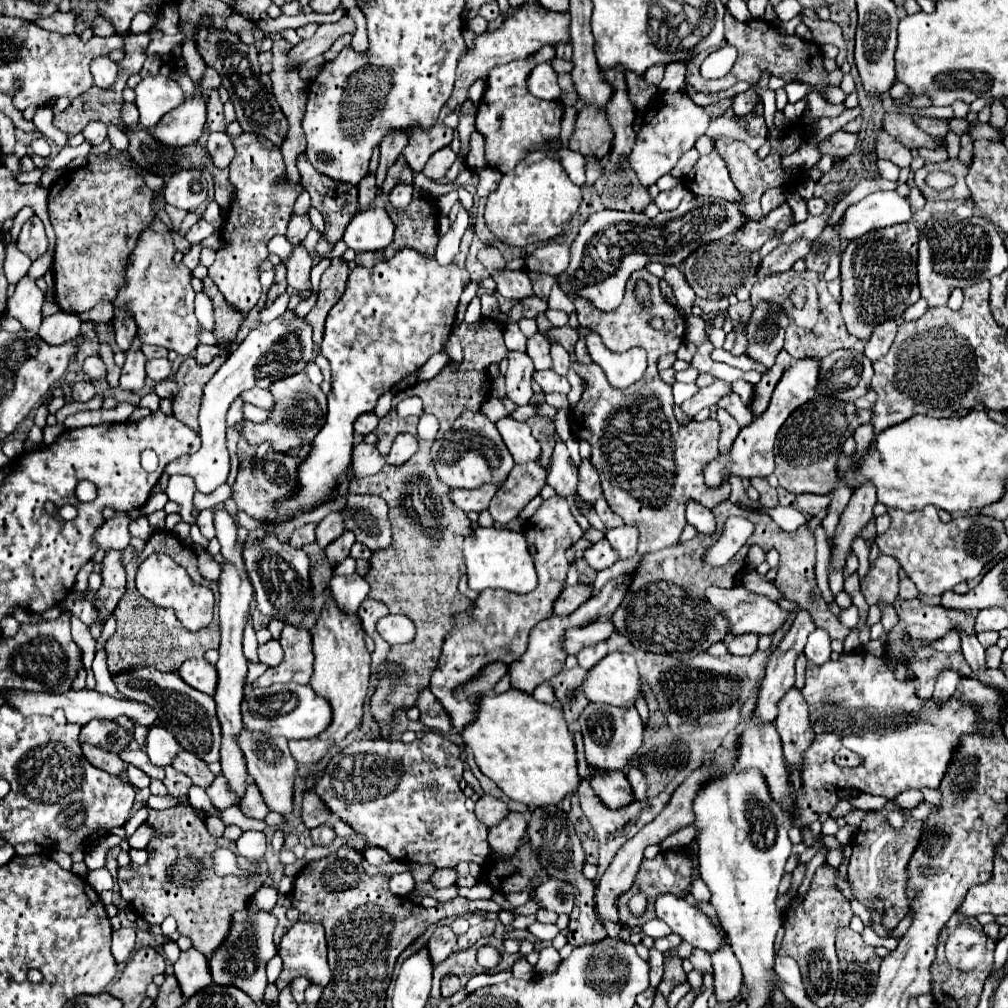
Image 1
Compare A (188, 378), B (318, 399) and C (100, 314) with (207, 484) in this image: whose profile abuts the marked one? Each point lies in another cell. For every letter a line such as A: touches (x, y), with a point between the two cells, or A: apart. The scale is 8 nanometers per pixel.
A: touches (202, 394)
B: touches (284, 378)
C: apart

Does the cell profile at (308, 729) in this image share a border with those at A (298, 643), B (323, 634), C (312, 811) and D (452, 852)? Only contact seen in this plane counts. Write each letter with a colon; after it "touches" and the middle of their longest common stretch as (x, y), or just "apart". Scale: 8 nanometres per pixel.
A: touches (280, 682)
B: touches (331, 719)
C: apart
D: apart

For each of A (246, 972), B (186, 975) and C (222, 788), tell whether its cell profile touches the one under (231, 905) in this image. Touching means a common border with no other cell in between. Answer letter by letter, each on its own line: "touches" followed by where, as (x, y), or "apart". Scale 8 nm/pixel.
A: touches (229, 931)
B: touches (201, 951)
C: apart

